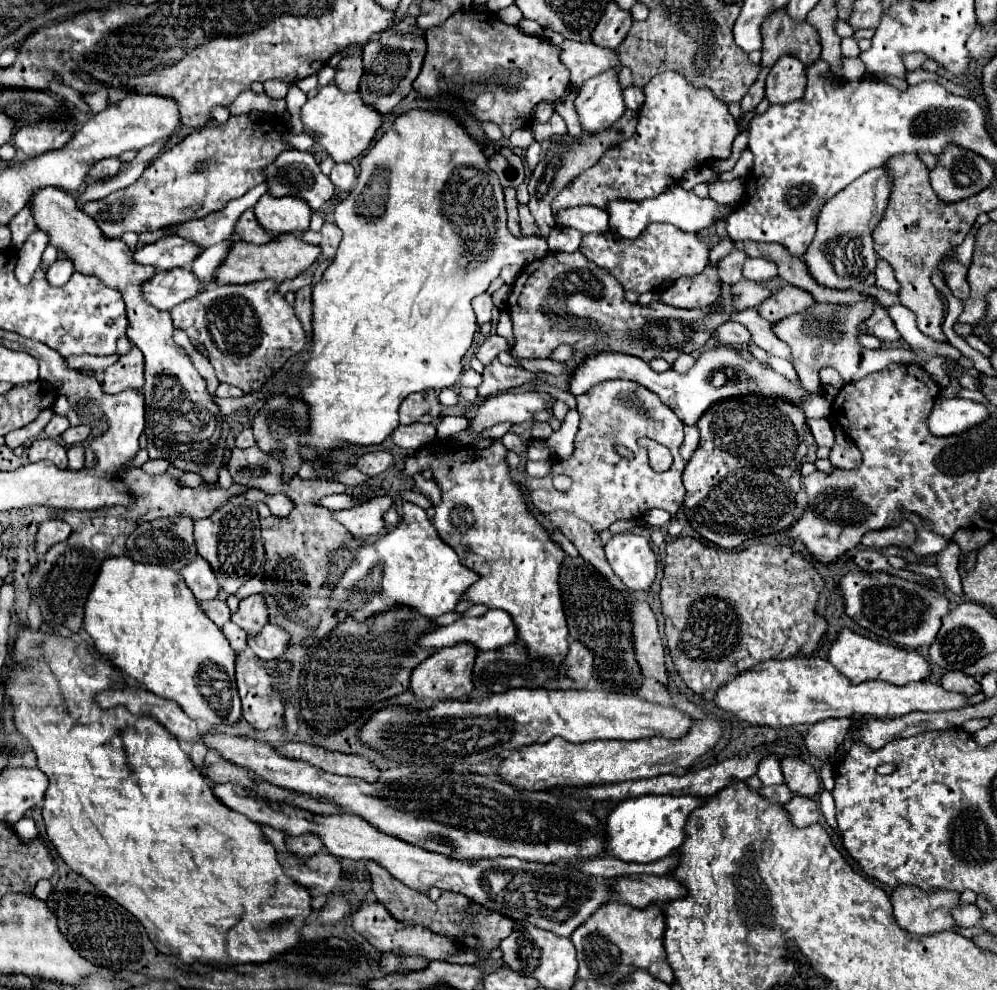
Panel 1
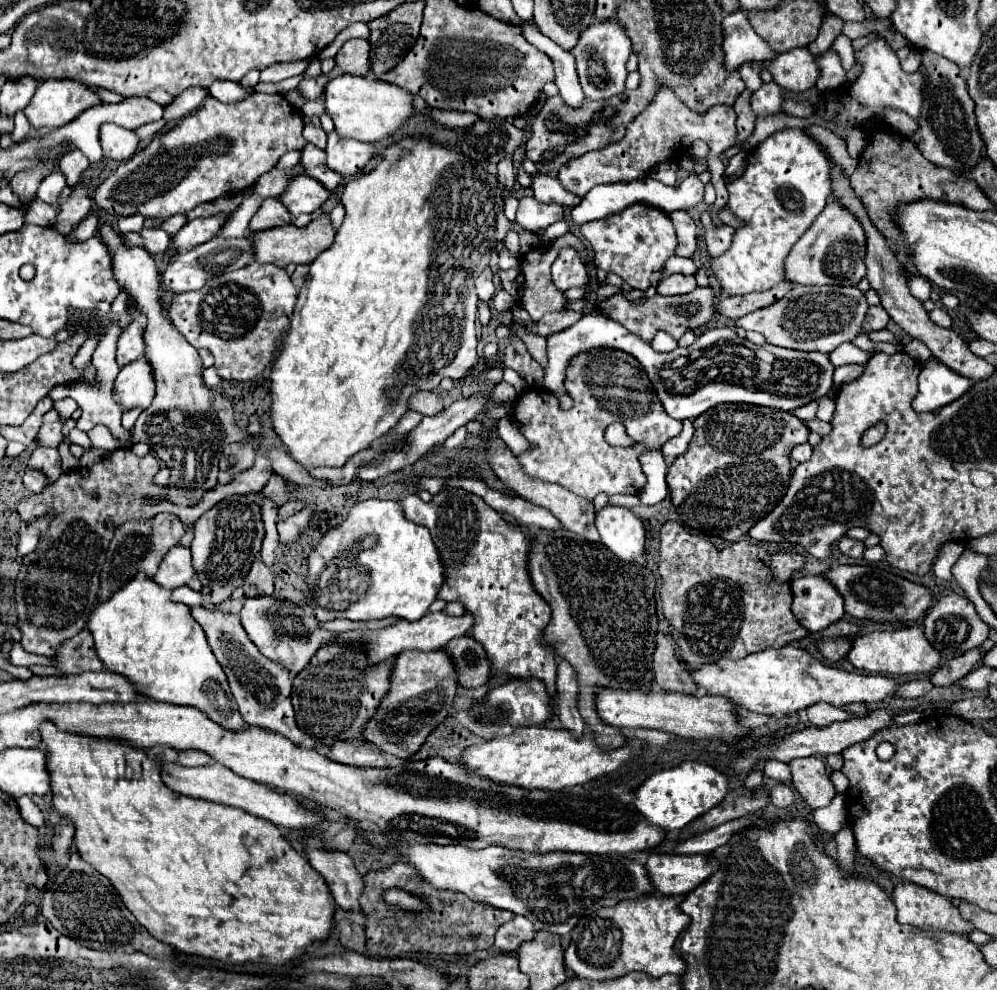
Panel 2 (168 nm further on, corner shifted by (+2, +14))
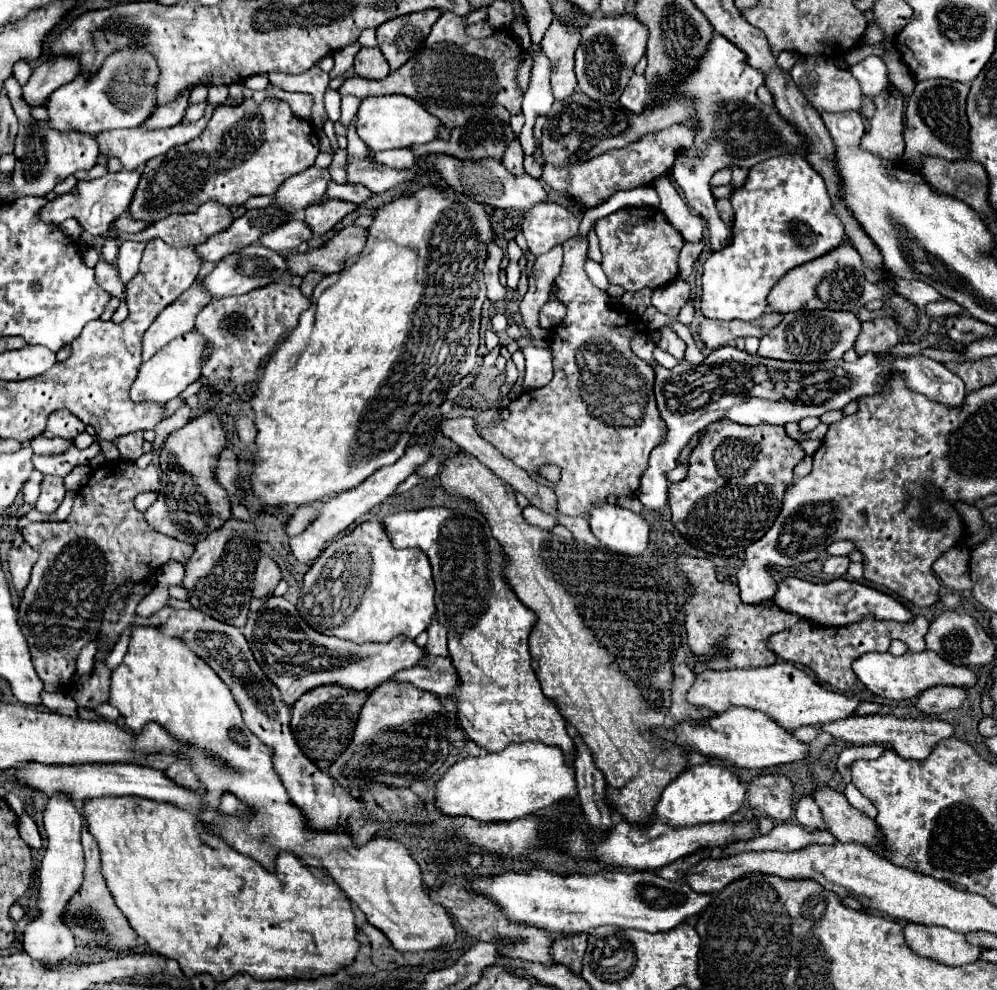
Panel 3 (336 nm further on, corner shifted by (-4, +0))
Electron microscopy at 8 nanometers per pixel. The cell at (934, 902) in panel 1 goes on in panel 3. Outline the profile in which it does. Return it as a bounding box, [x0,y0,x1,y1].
[905,922,981,966]

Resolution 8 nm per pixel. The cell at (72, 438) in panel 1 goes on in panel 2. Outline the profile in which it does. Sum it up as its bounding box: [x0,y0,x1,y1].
[37,424,63,446]

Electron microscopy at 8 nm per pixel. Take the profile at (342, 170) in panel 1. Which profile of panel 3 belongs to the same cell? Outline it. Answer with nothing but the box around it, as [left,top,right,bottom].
[347,130,419,192]

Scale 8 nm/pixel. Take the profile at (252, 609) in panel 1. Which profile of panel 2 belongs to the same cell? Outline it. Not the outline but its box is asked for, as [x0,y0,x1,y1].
[245,560,273,598]

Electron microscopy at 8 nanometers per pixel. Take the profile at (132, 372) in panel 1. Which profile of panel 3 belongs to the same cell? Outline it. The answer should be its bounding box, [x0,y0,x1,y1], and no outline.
[141,280,211,362]

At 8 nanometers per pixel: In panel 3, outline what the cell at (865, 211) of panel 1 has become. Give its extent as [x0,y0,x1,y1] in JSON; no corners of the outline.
[769,240,943,314]

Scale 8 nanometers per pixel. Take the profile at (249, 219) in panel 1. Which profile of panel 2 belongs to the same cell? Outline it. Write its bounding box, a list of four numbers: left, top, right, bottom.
[249,198,293,232]

